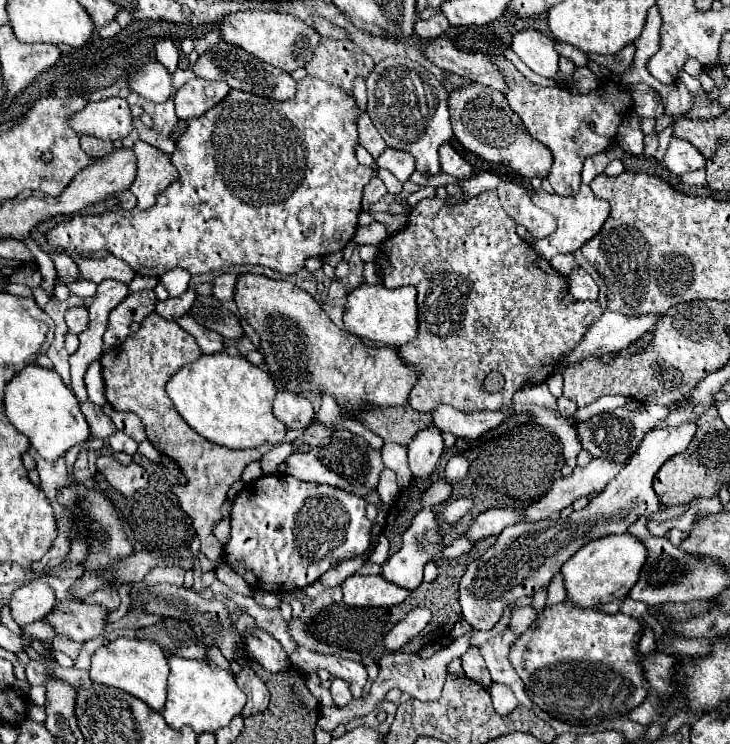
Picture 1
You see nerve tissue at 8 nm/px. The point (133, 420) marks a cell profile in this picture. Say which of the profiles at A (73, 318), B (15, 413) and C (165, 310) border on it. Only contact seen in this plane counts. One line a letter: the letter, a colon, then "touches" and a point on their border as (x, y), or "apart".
A: apart
B: apart
C: apart

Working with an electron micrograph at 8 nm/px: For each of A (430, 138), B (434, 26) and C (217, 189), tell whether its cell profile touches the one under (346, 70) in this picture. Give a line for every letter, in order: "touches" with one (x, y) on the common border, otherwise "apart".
A: touches (371, 71)
B: apart
C: touches (330, 82)

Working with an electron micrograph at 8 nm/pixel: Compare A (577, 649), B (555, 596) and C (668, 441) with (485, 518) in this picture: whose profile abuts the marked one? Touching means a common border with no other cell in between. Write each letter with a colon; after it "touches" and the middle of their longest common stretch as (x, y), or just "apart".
A: apart
B: apart
C: touches (510, 526)

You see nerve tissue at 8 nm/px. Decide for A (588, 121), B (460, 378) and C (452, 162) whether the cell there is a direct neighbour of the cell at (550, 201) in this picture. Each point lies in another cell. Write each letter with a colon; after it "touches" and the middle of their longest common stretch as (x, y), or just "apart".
A: touches (568, 195)
B: touches (538, 254)
C: apart

